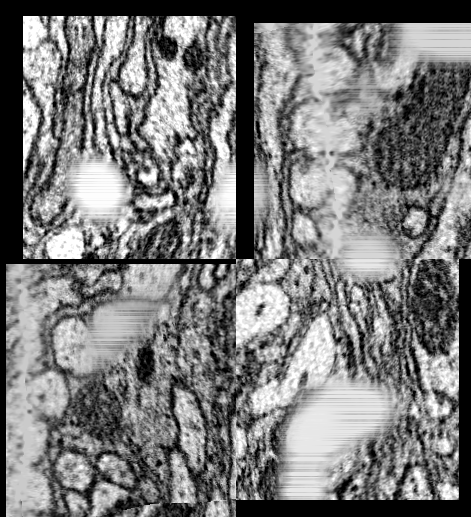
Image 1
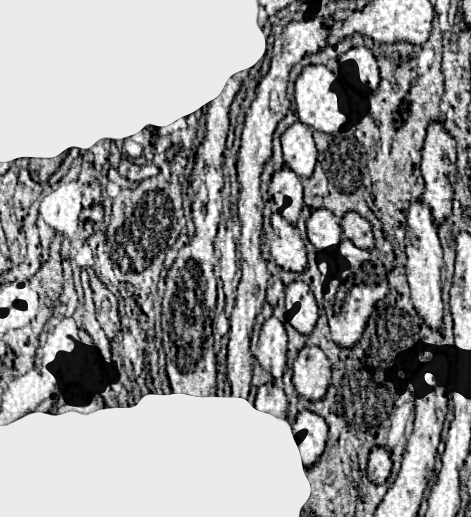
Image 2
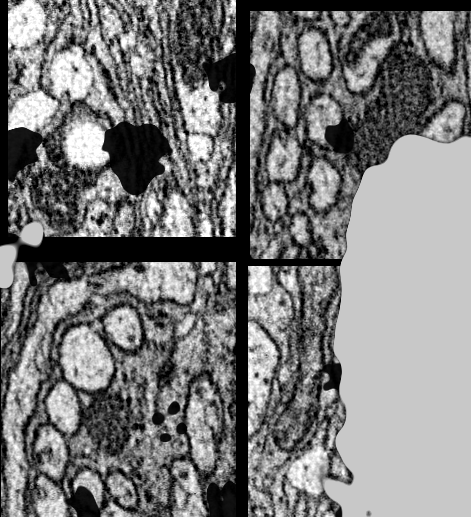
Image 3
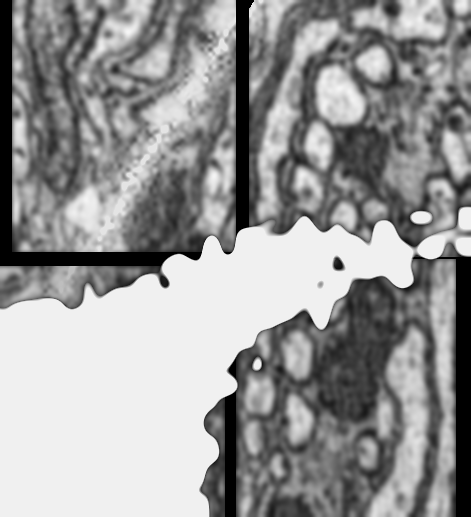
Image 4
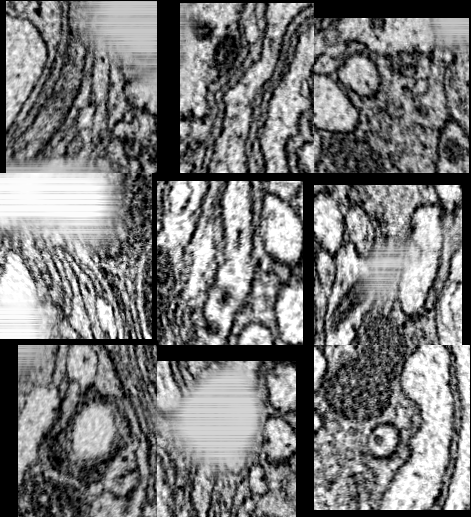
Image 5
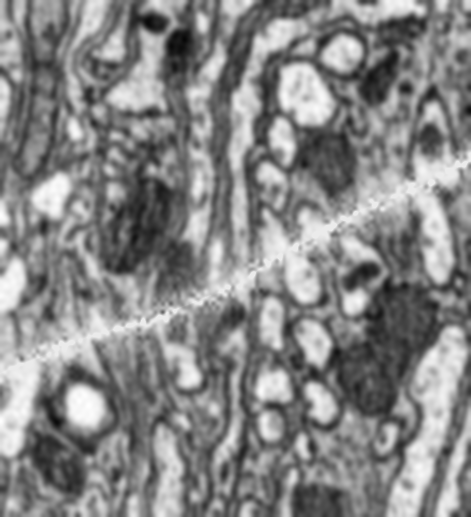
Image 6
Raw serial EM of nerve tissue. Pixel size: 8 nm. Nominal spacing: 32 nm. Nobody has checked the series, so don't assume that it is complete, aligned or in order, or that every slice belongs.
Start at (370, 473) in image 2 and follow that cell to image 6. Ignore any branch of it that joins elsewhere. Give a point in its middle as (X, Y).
(389, 436)

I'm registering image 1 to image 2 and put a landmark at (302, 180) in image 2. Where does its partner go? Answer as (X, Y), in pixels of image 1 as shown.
(49, 420)

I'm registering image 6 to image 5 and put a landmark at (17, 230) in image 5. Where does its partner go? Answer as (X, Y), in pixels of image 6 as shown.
(32, 236)

